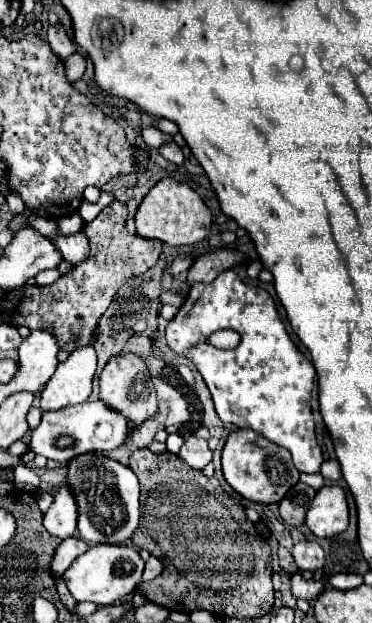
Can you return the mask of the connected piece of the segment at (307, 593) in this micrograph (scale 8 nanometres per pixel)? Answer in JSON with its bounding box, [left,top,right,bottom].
[290,573,325,602]

